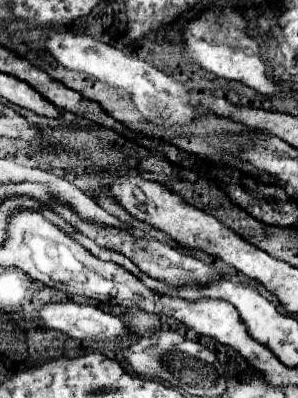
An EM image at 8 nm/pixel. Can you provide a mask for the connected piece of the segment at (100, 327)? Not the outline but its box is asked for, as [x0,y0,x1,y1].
[37,301,127,341]

